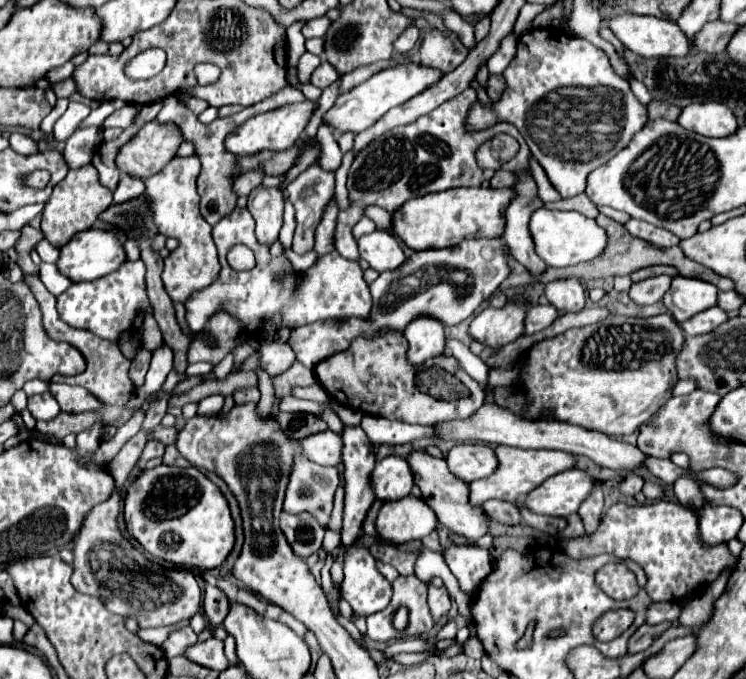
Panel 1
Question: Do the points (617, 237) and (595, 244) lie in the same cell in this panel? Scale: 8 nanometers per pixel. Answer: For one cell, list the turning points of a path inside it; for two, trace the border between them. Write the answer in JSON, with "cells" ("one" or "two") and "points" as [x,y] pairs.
{"cells":"two","points":[[574,266],[597,259],[606,250],[608,234],[603,227],[596,223],[595,218]]}

